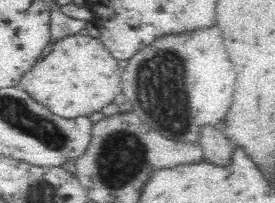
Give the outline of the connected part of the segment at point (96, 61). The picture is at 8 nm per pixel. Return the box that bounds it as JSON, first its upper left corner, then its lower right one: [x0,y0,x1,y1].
[19,34,122,118]

